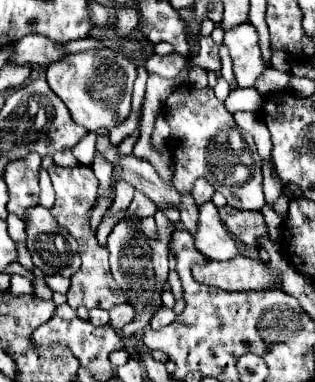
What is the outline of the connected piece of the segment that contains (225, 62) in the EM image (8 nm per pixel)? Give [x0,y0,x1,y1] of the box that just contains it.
[220,45,234,83]

